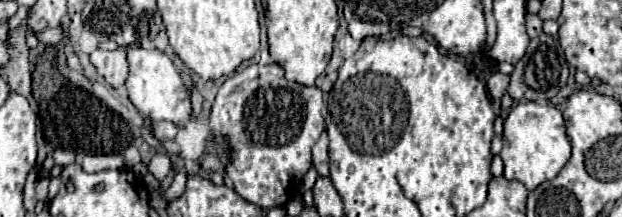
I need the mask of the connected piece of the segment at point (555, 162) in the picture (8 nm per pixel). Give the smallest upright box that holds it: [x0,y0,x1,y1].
[500,101,570,191]

